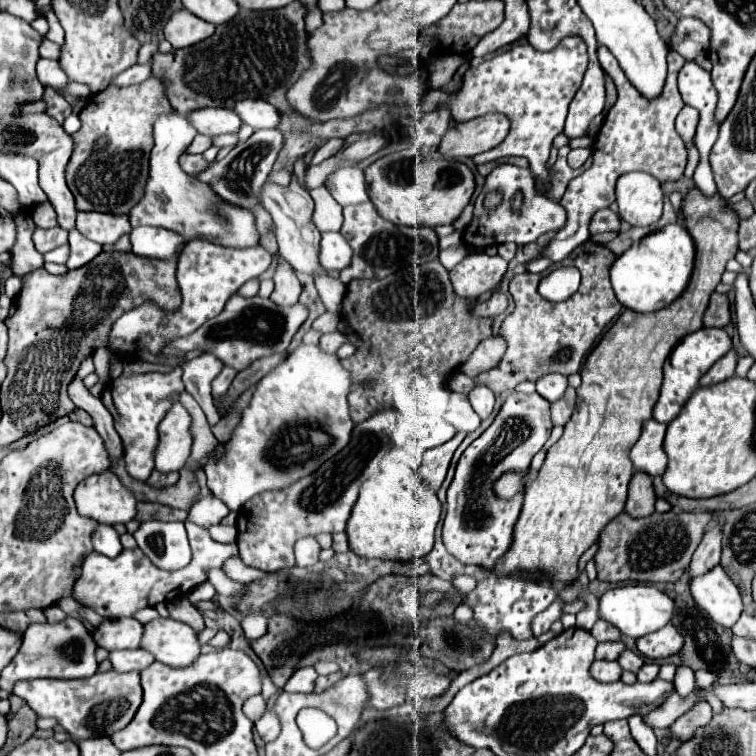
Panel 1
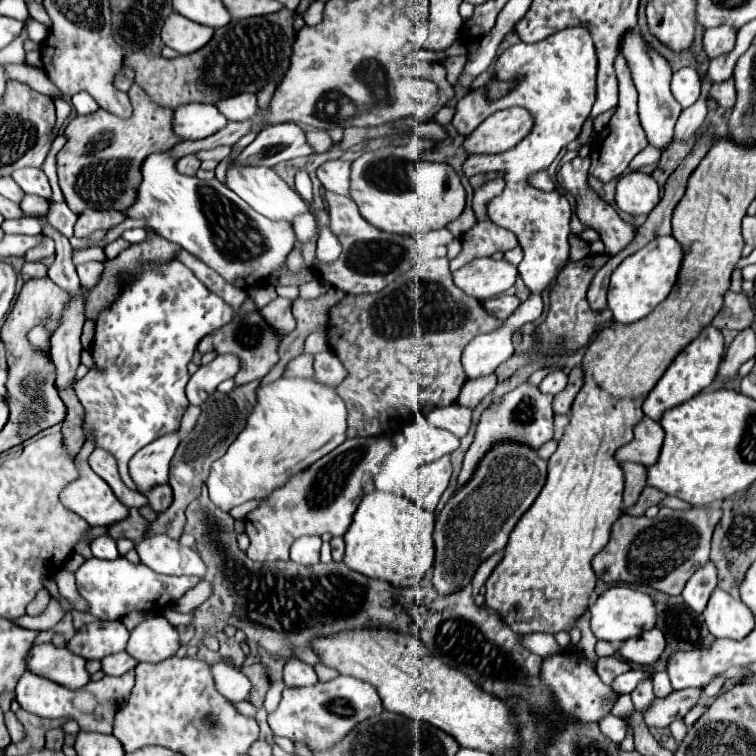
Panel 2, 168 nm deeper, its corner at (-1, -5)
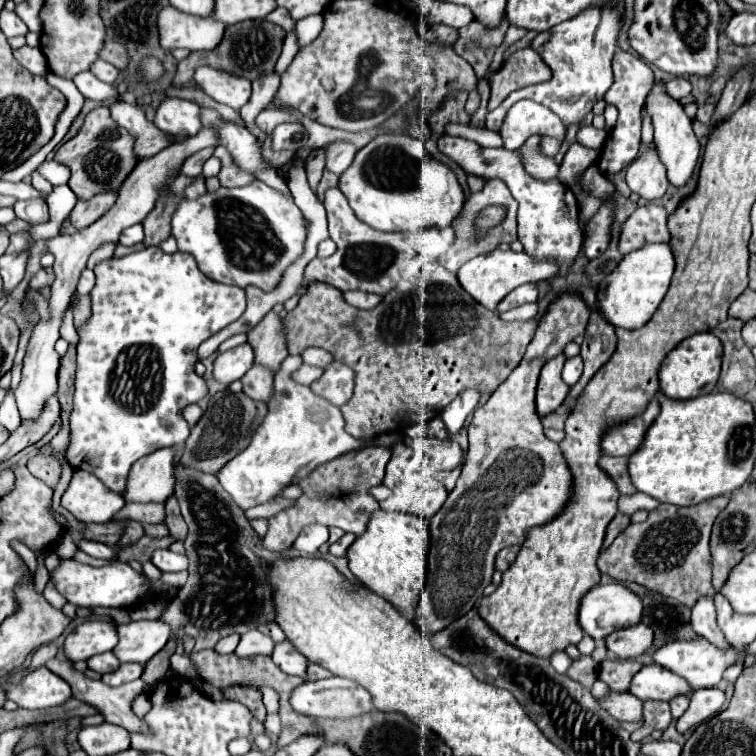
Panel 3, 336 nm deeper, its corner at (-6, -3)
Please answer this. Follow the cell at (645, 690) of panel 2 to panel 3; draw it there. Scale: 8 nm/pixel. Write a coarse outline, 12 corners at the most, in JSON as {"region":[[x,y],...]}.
{"region":[[644,701],[644,729],[666,729],[672,721],[666,701]]}

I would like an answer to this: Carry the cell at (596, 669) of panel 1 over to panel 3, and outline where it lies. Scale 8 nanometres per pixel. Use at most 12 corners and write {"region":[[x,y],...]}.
{"region":[[644,665],[632,677],[638,699],[670,701],[688,695],[688,683],[662,665]]}

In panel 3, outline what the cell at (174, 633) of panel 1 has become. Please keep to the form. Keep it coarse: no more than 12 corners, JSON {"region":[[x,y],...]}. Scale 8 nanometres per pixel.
{"region":[[162,619],[118,627],[116,657],[146,665],[172,631]]}

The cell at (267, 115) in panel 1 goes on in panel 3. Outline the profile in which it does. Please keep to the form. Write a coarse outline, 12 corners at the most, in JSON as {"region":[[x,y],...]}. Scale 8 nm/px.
{"region":[[198,67],[194,79],[214,101],[240,111],[248,79]]}

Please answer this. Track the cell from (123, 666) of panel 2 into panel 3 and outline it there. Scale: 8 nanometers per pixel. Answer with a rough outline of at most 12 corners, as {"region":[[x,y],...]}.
{"region":[[112,651],[88,659],[88,667],[104,675],[120,661]]}

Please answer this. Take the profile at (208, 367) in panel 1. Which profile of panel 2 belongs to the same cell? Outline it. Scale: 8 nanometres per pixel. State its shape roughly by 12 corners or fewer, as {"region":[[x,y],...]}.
{"region":[[217,355],[187,383],[187,399],[201,405],[219,383],[235,377],[239,357]]}

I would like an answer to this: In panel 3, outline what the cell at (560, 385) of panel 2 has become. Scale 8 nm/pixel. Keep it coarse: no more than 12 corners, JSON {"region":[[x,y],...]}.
{"region":[[580,355],[564,363],[562,379],[572,385],[580,379]]}

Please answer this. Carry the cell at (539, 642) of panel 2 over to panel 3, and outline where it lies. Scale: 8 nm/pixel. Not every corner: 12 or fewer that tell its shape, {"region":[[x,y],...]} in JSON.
{"region":[[554,651],[550,663],[558,673],[566,673],[572,659],[566,651]]}

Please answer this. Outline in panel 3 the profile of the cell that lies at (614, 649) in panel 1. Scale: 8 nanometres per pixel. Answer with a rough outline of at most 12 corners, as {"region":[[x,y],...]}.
{"region":[[606,659],[600,679],[612,691],[628,691],[642,663],[634,659]]}

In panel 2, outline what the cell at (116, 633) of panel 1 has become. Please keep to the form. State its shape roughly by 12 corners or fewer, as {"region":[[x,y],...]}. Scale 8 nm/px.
{"region":[[119,621],[77,629],[67,649],[83,659],[125,651],[129,631]]}

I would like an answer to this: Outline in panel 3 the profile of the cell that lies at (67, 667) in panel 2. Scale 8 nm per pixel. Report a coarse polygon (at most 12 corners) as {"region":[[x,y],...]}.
{"region":[[68,659],[46,663],[104,721],[144,731],[132,711],[142,679],[110,687],[88,679]]}

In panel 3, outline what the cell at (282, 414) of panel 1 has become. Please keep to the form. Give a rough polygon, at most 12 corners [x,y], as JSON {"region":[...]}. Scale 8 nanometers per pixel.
{"region":[[274,377],[250,445],[218,471],[240,509],[370,443],[340,407]]}

